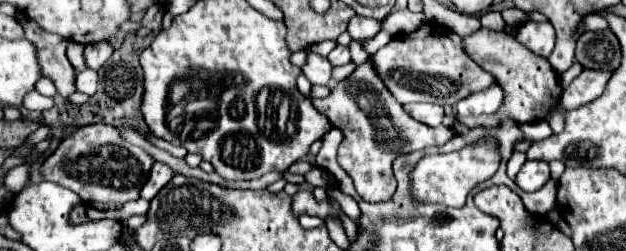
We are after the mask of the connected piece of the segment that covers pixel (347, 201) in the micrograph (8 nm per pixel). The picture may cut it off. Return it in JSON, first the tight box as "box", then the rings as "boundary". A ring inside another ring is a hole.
{"box":[327,186,361,222],"boundary":[[[333,186],[327,188],[327,196],[333,198],[333,200],[341,206],[341,210],[343,210],[343,212],[353,220],[353,222],[359,222],[359,214],[361,214],[361,212],[359,212],[357,202],[355,202],[351,196],[339,192],[339,188],[333,188]]]}

